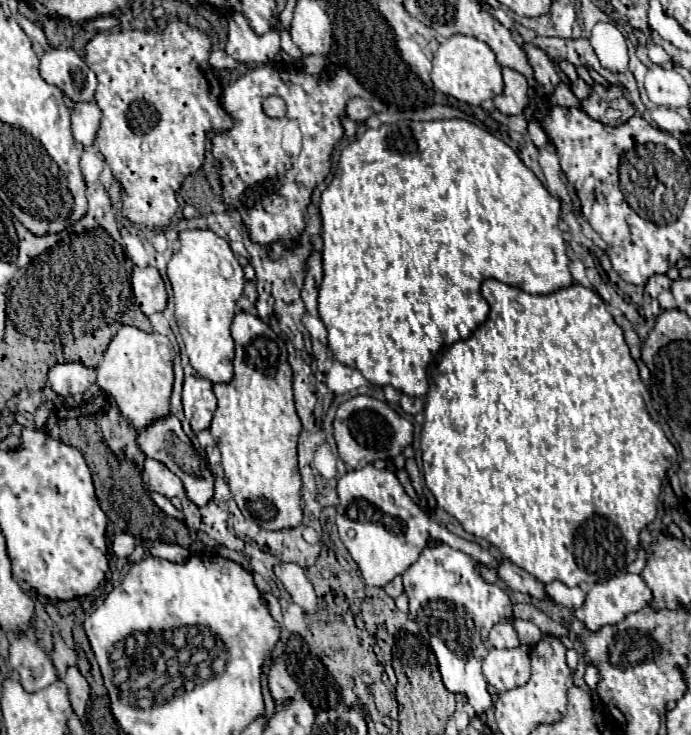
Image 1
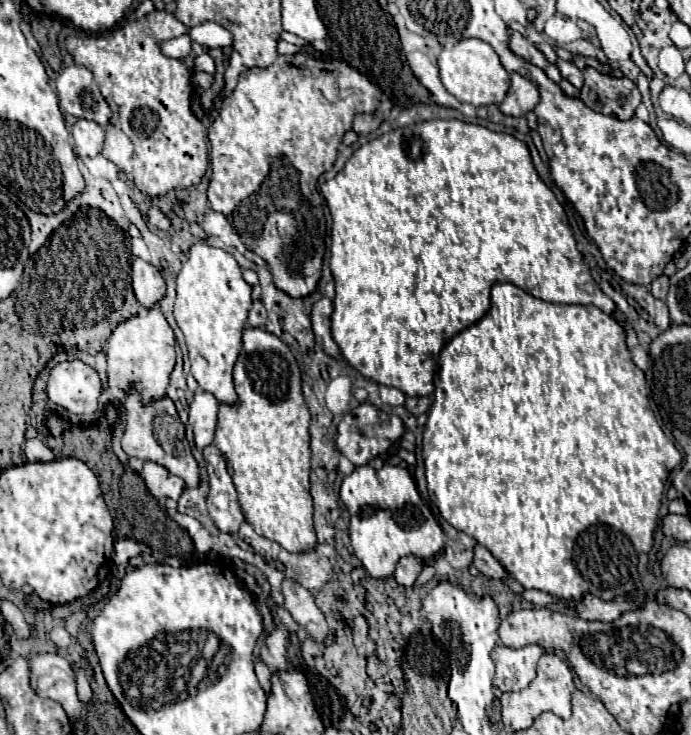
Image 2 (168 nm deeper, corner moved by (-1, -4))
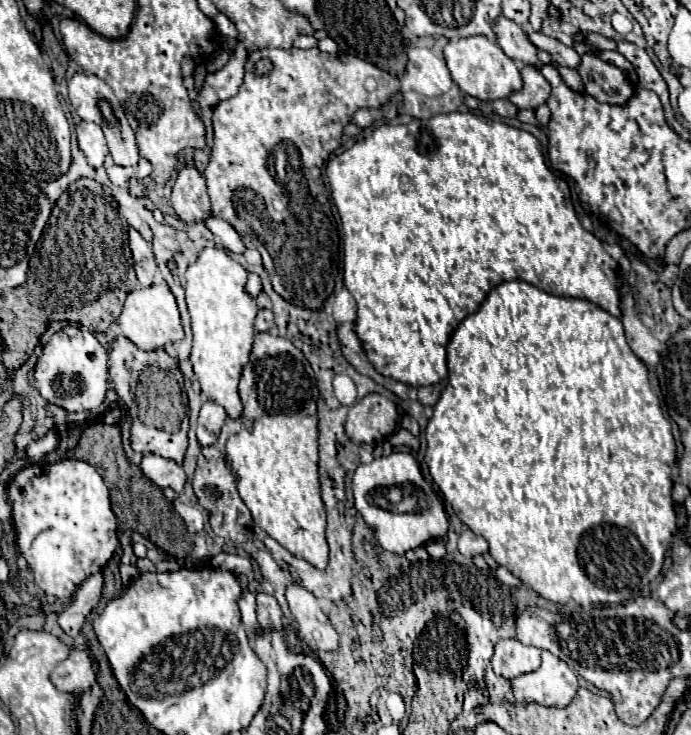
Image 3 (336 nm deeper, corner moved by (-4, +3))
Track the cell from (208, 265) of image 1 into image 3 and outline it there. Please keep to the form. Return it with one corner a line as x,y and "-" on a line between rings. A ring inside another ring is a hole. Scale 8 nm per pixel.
206,247
196,263
186,269
186,305
194,333
190,355
194,375
198,377
202,393
222,405
226,413
236,419
242,413
238,381
242,367
248,363
254,339
254,317
258,311
256,299
246,291
246,269
226,251

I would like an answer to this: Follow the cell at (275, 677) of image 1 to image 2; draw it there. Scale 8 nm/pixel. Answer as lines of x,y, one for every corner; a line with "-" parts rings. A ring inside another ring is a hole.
275,628
267,638
265,644
261,646
261,658
269,666
269,670
287,670
289,664
285,660
285,644
287,638
281,628

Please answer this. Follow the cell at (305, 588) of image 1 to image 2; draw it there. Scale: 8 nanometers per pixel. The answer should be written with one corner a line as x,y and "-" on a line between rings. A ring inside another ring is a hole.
285,580
283,582
283,608
293,616
293,620
307,630
307,634
315,640
315,642
325,642
329,628
325,622
323,612
317,608
313,594
309,594
309,590
305,590
299,582
293,580

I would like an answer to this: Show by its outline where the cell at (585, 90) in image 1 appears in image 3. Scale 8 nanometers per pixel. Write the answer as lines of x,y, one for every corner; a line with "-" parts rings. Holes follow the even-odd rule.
534,31
528,33
528,39
530,39
538,49
550,53
552,59
554,59
554,63
556,63
558,67
578,69
578,65
580,65
580,55
578,55
572,47
566,47
566,45
562,45
558,39
548,37
548,35
544,35
544,33
534,33

